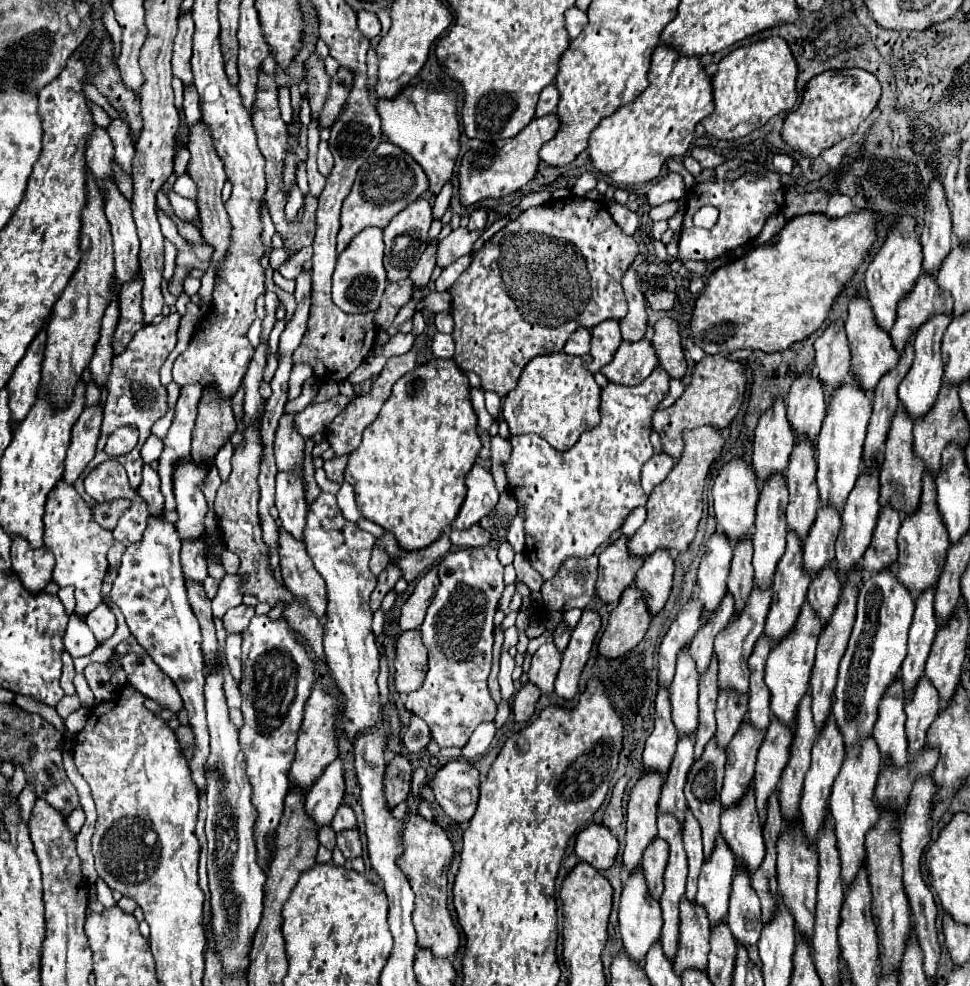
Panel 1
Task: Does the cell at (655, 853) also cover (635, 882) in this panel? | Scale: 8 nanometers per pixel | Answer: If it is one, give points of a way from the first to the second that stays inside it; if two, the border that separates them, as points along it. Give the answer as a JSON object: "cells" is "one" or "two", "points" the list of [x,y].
{"cells":"two","points":[[641,865],[644,871],[647,887],[649,888],[649,893],[651,893],[651,895],[656,900],[659,900]]}

